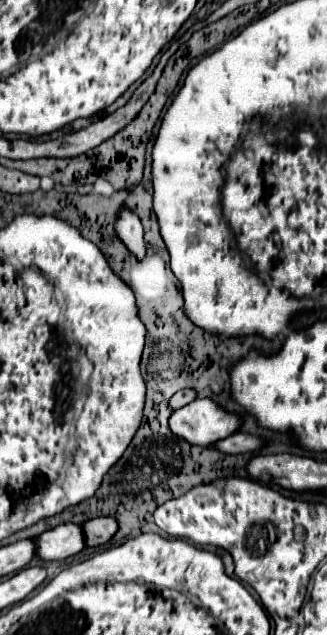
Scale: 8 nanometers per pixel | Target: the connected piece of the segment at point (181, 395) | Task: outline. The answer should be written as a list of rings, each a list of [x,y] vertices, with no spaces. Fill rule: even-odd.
[[[180,390],[168,400],[168,406],[170,406],[170,410],[178,410],[178,408],[190,404],[192,400],[194,400],[194,390]]]

